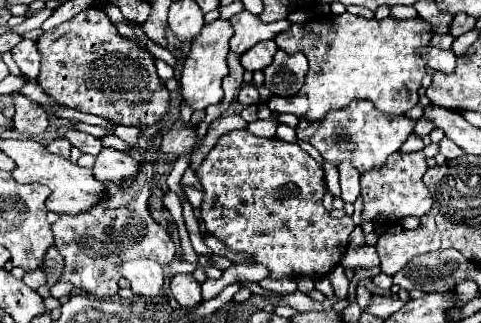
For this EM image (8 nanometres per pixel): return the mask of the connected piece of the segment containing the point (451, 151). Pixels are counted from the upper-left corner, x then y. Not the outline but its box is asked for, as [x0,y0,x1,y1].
[440,137,464,159]

